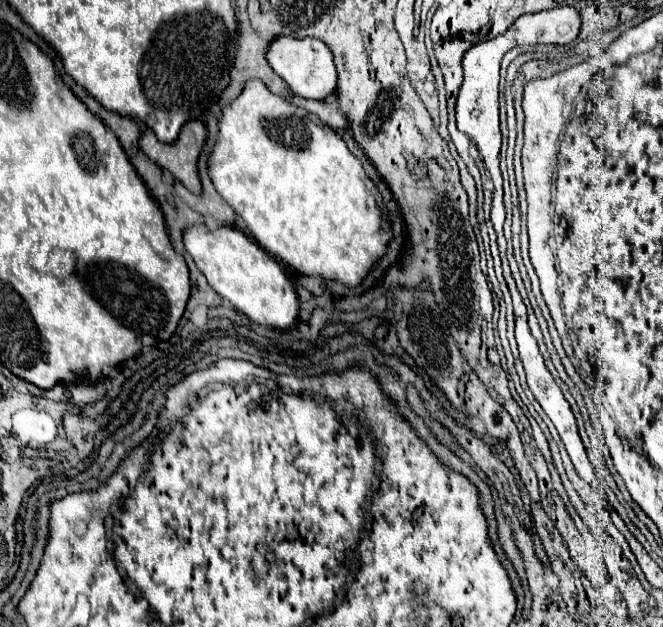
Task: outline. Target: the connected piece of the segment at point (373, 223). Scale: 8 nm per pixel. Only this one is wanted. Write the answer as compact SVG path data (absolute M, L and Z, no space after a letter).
M248 80L244 92L228 108L224 108L224 116L220 120L218 142L216 142L216 148L210 156L210 178L216 186L216 190L222 194L222 198L228 200L228 204L244 218L254 240L264 250L278 256L280 260L290 264L296 272L306 274L306 276L322 276L324 280L334 280L334 282L340 282L340 284L350 286L350 288L358 286L364 280L364 276L370 272L370 268L388 252L388 244L394 238L392 230L386 232L382 228L382 222L384 222L382 220L382 194L378 192L376 184L364 172L362 162L348 150L346 142L328 124L320 122L318 116L314 116L314 114L306 112L304 108L298 108L292 102L268 92L268 88L264 88L264 84L260 84L260 80Z

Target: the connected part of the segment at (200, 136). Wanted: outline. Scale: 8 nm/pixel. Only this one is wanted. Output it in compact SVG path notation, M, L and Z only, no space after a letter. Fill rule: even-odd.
M192 120L184 124L176 144L160 142L152 130L146 130L140 138L142 152L168 170L178 182L182 182L190 192L202 194L202 182L198 176L198 156L206 142L206 126L202 120Z

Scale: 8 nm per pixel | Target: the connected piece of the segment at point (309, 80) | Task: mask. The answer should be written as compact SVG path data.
M292 36L276 38L268 48L268 62L270 62L272 70L282 80L286 80L286 84L292 88L292 92L302 98L322 100L322 98L328 98L330 94L334 94L334 90L336 90L338 74L336 74L334 62L332 62L332 52L324 42L320 42L316 38L302 38L302 40L292 38Z

